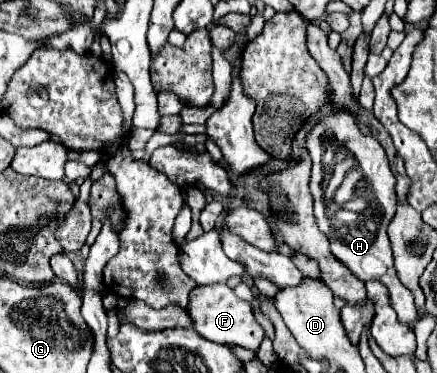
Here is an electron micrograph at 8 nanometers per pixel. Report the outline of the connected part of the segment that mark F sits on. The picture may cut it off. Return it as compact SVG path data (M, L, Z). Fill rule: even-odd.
M203 285L197 287L197 291L191 293L191 303L187 307L187 313L193 319L193 327L197 329L197 333L213 343L221 343L221 345L237 345L243 349L251 349L257 351L265 331L263 327L255 321L251 305L243 299L239 299L233 289L229 285Z

